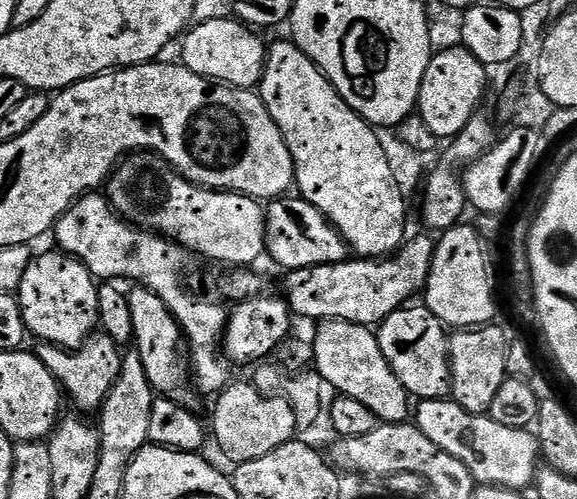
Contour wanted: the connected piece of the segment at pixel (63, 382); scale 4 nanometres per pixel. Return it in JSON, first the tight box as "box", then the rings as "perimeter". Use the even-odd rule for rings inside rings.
{"box":[34,332,124,411],"perimeter":[[[96,332],[78,350],[64,350],[61,346],[51,346],[49,342],[40,342],[37,347],[34,350],[36,358],[42,360],[56,377],[67,399],[69,396],[80,410],[99,411],[122,372],[124,354],[115,340],[108,334]]]}

